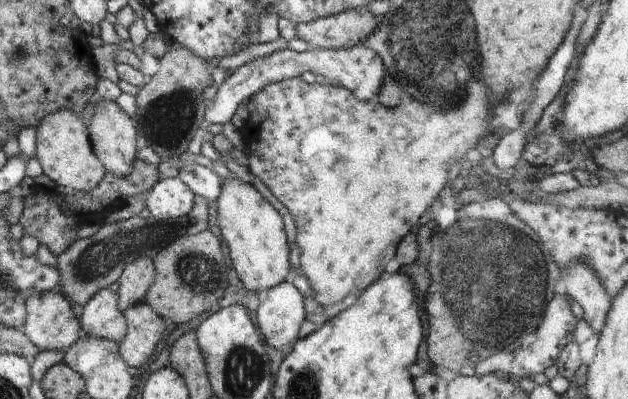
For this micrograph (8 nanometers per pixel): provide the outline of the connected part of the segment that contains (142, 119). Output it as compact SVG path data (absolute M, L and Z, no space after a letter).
M175 42L159 61L158 72L135 96L137 109L134 123L138 136L146 140L146 146L163 160L173 162L188 151L190 142L201 133L206 112L203 91L212 84L212 67L208 60L202 60Z

